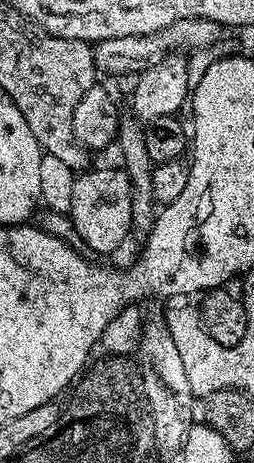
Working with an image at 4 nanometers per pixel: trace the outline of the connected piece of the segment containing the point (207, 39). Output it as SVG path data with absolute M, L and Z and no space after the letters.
M179 19L171 23L171 27L163 27L163 31L155 31L151 35L139 35L138 37L124 37L123 39L103 39L93 45L93 68L101 73L133 73L140 75L144 69L151 68L163 58L177 54L192 54L216 45L222 40L222 26L217 25L211 19Z

